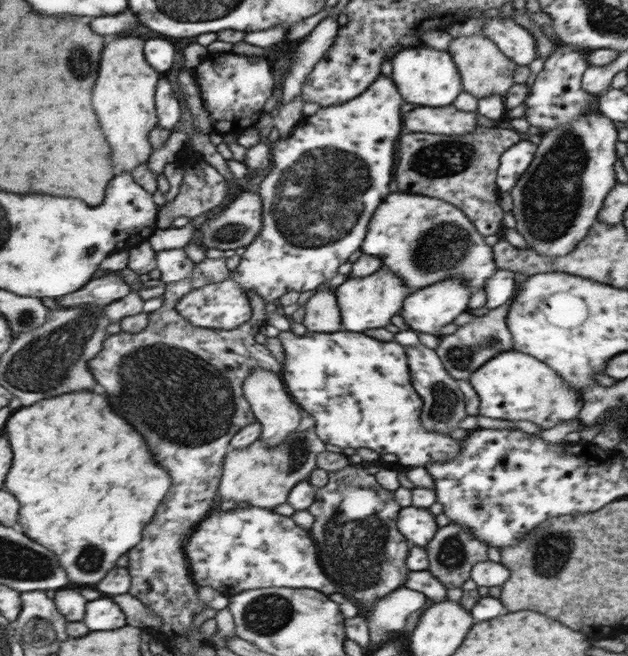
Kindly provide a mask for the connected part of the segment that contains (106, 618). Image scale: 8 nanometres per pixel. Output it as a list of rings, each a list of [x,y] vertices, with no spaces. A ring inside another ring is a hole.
[[[100,596],[86,606],[87,626],[91,630],[117,630],[127,626],[127,618],[119,604],[115,604],[111,596]]]

